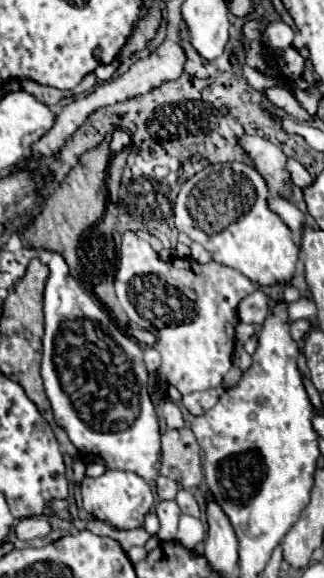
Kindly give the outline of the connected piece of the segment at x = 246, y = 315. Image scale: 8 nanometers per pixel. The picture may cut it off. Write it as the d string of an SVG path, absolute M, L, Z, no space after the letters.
M257 289L251 293L251 297L243 299L243 305L239 305L239 319L243 323L263 323L271 311L271 299Z

